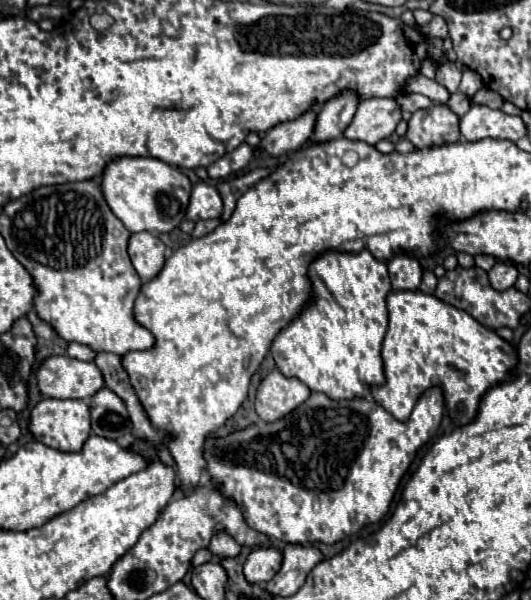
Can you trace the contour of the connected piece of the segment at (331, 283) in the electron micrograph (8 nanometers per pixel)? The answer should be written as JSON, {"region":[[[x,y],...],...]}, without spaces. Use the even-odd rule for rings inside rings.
{"region":[[[363,250],[359,254],[347,252],[325,252],[309,266],[309,278],[313,282],[315,302],[305,306],[305,310],[277,334],[271,344],[271,356],[277,368],[287,378],[301,380],[311,392],[323,392],[331,400],[361,400],[371,396],[375,386],[385,384],[385,370],[381,358],[381,344],[389,324],[387,294],[391,290],[419,290],[423,270],[419,262],[411,256],[391,258],[387,264],[373,258],[371,252]]]}

